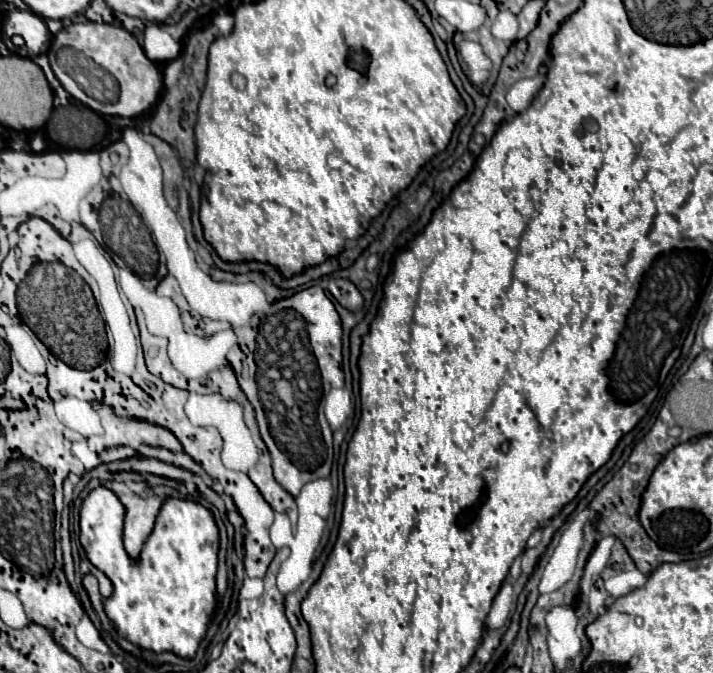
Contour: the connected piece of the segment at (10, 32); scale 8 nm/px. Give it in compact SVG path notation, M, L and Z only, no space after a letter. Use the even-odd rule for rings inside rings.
M11 11L9 17L5 19L3 39L13 53L23 55L23 57L41 55L51 45L51 33L49 33L45 21L31 11ZM15 35L25 39L25 47L15 47L11 43L11 37L15 37Z

